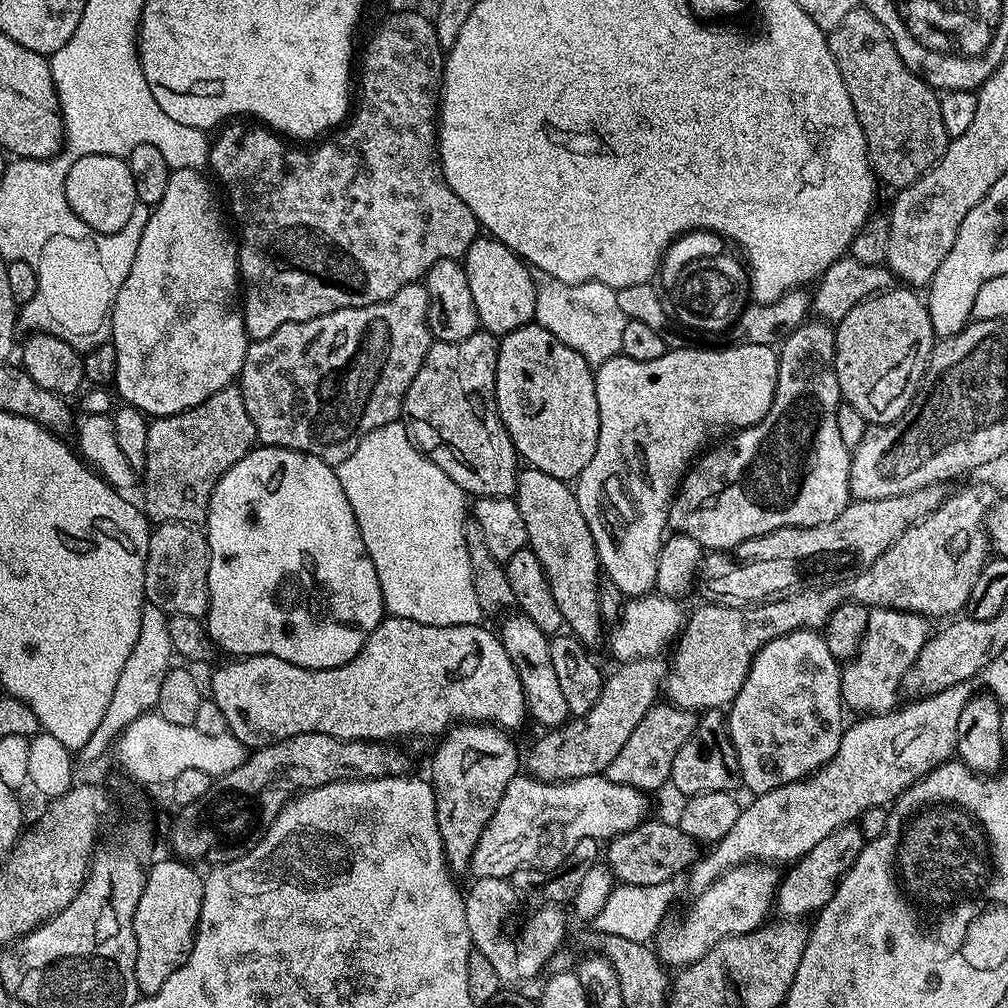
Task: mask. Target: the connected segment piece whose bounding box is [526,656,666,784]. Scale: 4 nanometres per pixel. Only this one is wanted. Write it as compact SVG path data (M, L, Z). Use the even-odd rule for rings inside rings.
M655 656L623 661L617 667L620 669L605 679L598 702L579 722L545 731L545 736L529 750L528 756L526 752L527 775L544 784L560 784L564 780L607 773L610 762L614 762L630 734L634 734L638 722L646 718L661 695L666 675L666 664L662 661Z

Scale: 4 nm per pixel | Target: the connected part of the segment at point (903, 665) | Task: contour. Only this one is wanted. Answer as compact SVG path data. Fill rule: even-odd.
M874 608L869 611L862 642L852 659L843 665L840 674L840 699L849 713L879 714L891 712L897 707L896 699L902 696L906 670L910 670L914 658L918 658L922 646L928 641L930 635L928 624L929 621L916 612L899 612L896 608Z

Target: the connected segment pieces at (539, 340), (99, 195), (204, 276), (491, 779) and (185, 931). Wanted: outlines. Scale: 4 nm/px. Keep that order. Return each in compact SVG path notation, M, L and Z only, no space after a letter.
M523 324L518 330L506 333L499 341L498 362L496 363L496 409L510 434L516 455L525 465L542 470L565 482L575 481L586 462L594 458L598 446L598 394L593 365L570 350L566 342L558 342L550 330L541 324Z
M86 155L74 162L66 176L66 198L70 208L98 233L122 230L135 217L139 203L127 161L112 155Z
M177 167L170 174L170 182L166 182L166 194L162 194L162 202L151 209L152 212L144 220L142 242L138 242L138 254L134 254L134 266L130 266L130 274L126 274L126 282L122 282L122 290L118 290L118 298L112 307L112 334L118 354L114 389L123 403L134 406L149 418L173 416L179 412L198 406L206 398L218 394L218 390L229 387L239 377L242 362L248 353L248 331L244 329L244 310L242 307L242 281L238 263L238 240L233 229L224 225L226 212L220 209L216 196L212 193L213 181L203 171Z
M460 722L449 727L443 733L440 745L432 756L432 776L430 783L436 791L436 821L444 847L444 860L453 873L467 873L472 866L474 850L482 838L482 830L490 822L502 794L506 794L506 786L518 775L522 756L516 753L516 744L511 740L509 733L503 728L497 728L488 722Z
M179 858L160 860L147 869L148 880L134 910L134 938L136 939L136 985L144 996L162 990L162 982L170 978L188 961L196 941L196 927L200 921L204 876L196 873L191 863Z

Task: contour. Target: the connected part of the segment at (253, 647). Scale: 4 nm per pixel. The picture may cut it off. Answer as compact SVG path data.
M253 447L251 452L247 452L238 462L234 462L234 466L230 466L226 474L222 474L218 486L214 486L214 494L208 507L206 535L210 554L206 627L213 645L219 651L221 648L222 651L229 652L229 657L277 656L303 668L337 668L350 662L360 653L366 638L370 638L372 631L380 625L386 615L382 590L378 586L378 574L362 542L354 510L350 510L350 502L346 502L346 490L342 490L342 482L338 482L335 467L322 462L316 456L295 452L289 448Z

